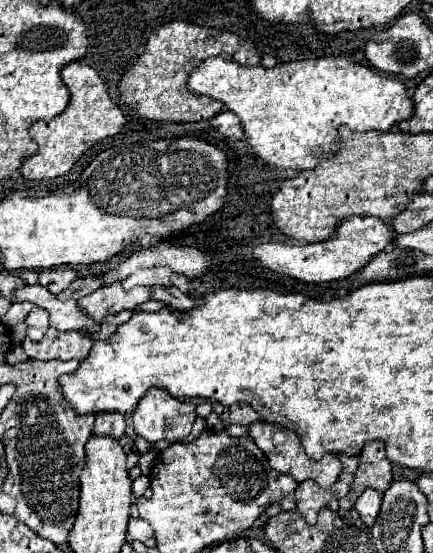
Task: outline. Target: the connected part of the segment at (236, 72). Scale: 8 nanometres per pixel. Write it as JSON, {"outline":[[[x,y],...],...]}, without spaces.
{"outline":[[[209,57],[205,61],[199,63],[199,67],[193,69],[191,77],[189,77],[189,89],[193,93],[199,93],[199,95],[207,95],[211,99],[217,99],[225,105],[225,109],[233,111],[241,121],[243,121],[243,129],[245,129],[245,137],[247,137],[247,143],[255,149],[255,153],[259,153],[259,157],[269,163],[271,167],[281,167],[281,169],[297,169],[297,171],[303,171],[303,169],[315,169],[321,161],[321,157],[331,157],[339,151],[339,133],[337,129],[341,125],[347,125],[349,129],[353,131],[369,131],[369,129],[377,129],[377,131],[389,131],[395,127],[395,123],[401,123],[401,121],[407,121],[411,119],[413,115],[413,99],[409,97],[407,93],[407,87],[397,81],[395,77],[387,77],[385,73],[369,67],[369,65],[363,65],[363,63],[355,63],[355,61],[349,61],[349,59],[343,59],[343,57],[327,57],[327,59],[305,59],[305,61],[289,61],[289,63],[281,63],[277,67],[249,67],[249,65],[241,65],[237,61],[225,61],[223,57]]]}

